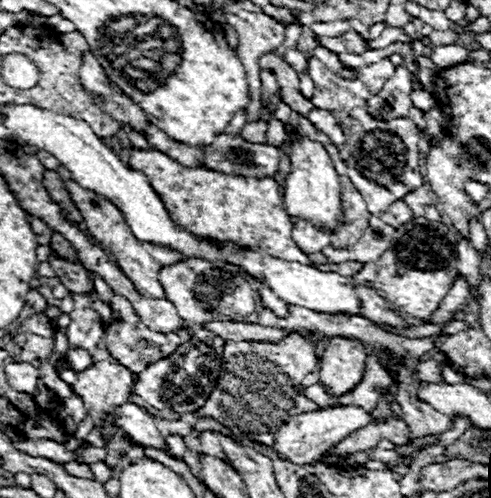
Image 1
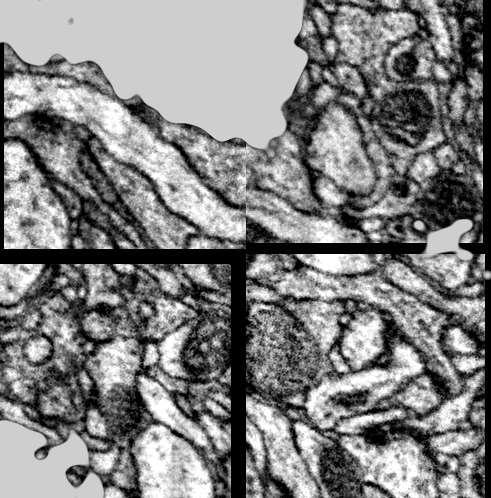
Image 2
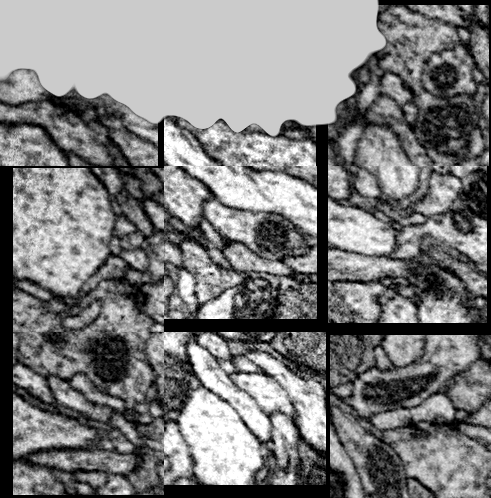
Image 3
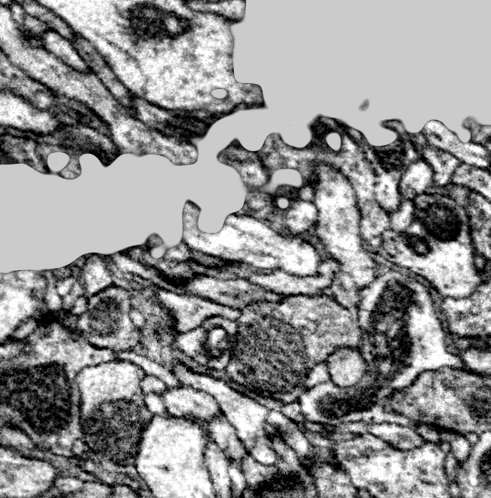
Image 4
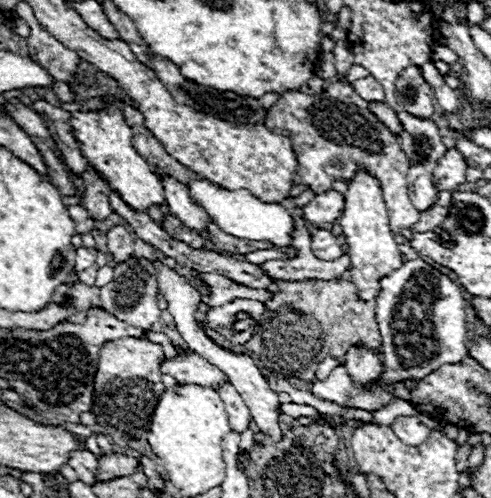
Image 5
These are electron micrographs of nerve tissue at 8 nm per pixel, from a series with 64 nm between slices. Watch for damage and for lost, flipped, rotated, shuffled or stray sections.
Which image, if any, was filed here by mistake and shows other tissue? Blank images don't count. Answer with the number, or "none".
none

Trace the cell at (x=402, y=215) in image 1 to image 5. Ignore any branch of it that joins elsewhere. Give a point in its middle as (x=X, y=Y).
(x=452, y=171)

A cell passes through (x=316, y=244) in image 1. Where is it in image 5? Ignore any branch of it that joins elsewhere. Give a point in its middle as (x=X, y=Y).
(x=327, y=208)

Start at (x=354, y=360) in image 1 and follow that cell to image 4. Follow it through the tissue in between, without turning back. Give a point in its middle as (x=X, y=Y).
(x=346, y=366)

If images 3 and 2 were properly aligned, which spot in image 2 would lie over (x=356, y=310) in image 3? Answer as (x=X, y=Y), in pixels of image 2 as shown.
(x=319, y=328)

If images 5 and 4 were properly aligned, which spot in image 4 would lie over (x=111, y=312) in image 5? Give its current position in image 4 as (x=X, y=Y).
(x=91, y=340)

